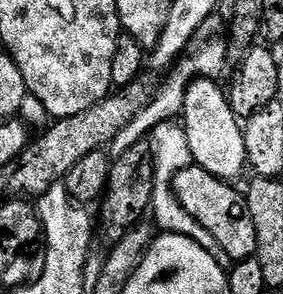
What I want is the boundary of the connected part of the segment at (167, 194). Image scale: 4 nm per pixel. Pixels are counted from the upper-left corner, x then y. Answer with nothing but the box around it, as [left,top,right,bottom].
[150,121,232,270]

